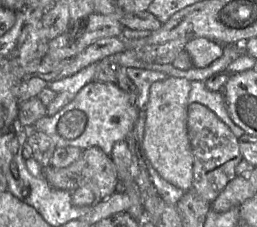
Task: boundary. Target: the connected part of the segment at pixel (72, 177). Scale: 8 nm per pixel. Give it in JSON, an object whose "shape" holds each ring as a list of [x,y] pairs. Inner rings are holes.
{"shape":[[[96,146],[82,150],[81,156],[65,168],[45,167],[42,176],[53,188],[69,192],[88,186],[96,201],[108,198],[119,188],[115,164],[109,155]]]}

